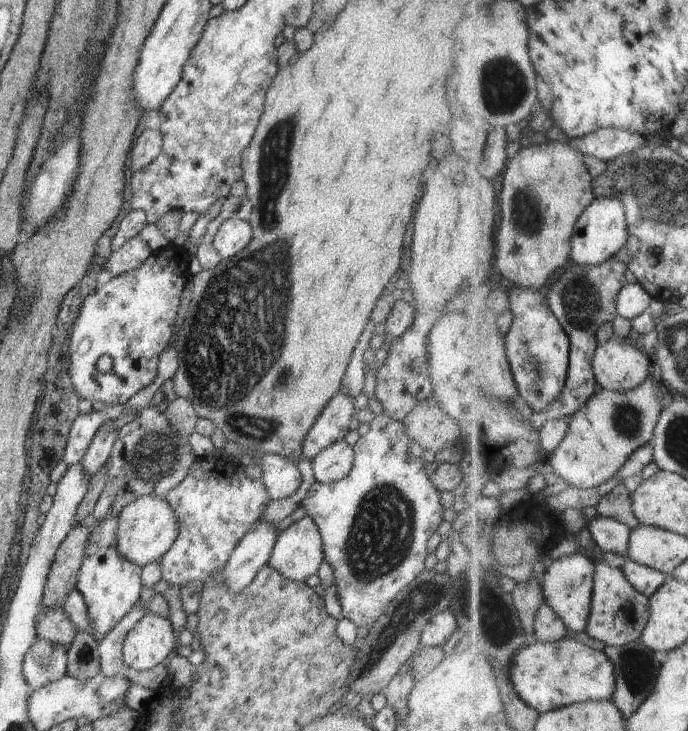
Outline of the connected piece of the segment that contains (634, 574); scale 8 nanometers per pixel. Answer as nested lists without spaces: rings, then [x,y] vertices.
[[[627,558],[626,561],[622,569],[626,573],[628,580],[648,598],[654,596],[667,583],[670,577],[661,570],[644,566],[630,558]]]

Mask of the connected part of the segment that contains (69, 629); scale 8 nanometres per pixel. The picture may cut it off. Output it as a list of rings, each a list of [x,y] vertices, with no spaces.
[[[58,608],[58,610],[44,610],[44,612],[38,613],[36,632],[40,638],[70,648],[70,644],[76,636],[76,631],[77,628],[61,608]]]

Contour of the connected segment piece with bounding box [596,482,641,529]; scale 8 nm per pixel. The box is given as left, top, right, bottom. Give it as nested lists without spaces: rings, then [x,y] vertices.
[[[623,482],[617,485],[614,492],[604,496],[596,508],[600,517],[614,518],[633,529],[641,525],[640,519],[634,512],[633,492],[629,492]]]

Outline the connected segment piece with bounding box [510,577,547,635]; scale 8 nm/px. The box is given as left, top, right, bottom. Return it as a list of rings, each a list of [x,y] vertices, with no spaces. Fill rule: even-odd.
[[[530,577],[526,582],[510,585],[510,590],[515,598],[522,626],[524,626],[526,634],[532,635],[535,632],[536,614],[538,614],[540,606],[547,601],[543,582],[539,577]]]

